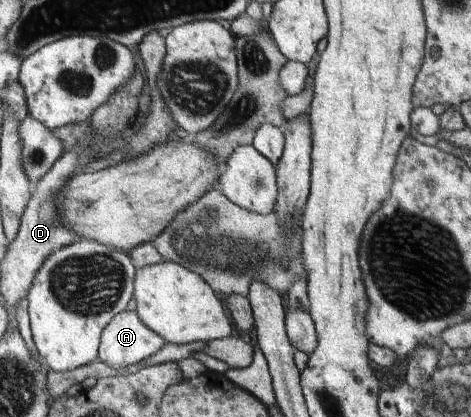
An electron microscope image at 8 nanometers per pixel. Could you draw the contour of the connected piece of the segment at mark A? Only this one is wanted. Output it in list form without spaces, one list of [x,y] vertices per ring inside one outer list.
[[[136,311],[117,314],[102,331],[98,360],[120,370],[156,354],[165,340],[147,327]]]

